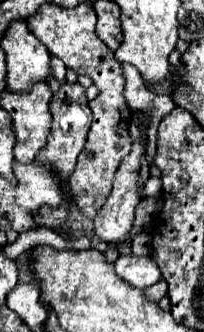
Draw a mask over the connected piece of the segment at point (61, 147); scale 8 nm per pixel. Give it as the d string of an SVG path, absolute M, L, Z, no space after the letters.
M64 82L60 86L60 90L54 92L52 102L50 102L50 112L52 112L50 136L48 136L46 146L36 156L36 160L48 160L48 164L56 164L56 168L60 168L60 172L64 172L64 176L72 174L72 168L76 166L76 158L80 154L80 148L84 146L84 136L88 134L90 122L92 122L88 98L84 92L86 92L84 86L80 86L78 82L74 82L74 84Z

